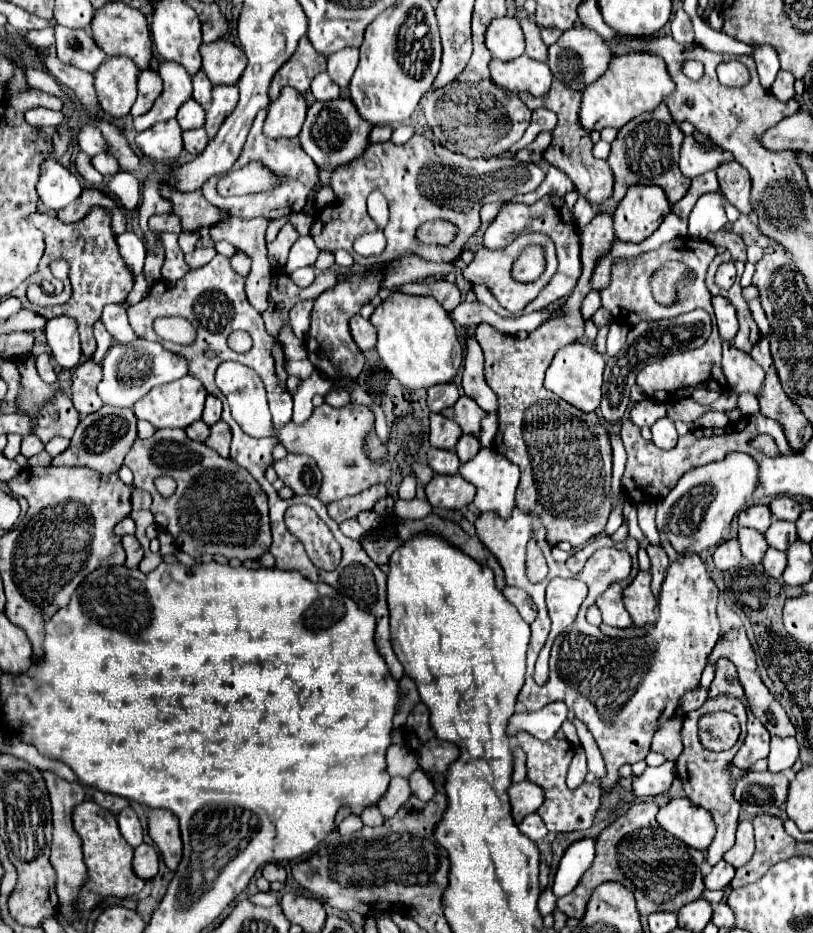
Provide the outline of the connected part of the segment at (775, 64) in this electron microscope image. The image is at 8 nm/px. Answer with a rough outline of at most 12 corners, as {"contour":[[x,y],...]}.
{"contour":[[755,48],[763,88],[771,88],[779,72],[779,58],[773,48]]}

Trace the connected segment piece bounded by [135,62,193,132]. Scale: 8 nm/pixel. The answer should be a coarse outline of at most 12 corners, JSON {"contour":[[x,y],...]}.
{"contour":[[163,62],[163,92],[147,114],[137,132],[175,118],[191,98],[191,76],[181,64]]}

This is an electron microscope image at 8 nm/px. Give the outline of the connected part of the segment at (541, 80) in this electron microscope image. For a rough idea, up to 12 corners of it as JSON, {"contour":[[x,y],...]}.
{"contour":[[527,54],[491,60],[491,82],[545,96],[551,70]]}

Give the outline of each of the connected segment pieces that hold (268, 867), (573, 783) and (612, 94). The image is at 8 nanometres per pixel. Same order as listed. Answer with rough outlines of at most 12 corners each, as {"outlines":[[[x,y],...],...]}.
{"outlines":[[[265,864],[263,876],[269,882],[285,882],[285,868]],[[581,746],[575,748],[567,772],[567,786],[577,788],[587,774],[587,758]],[[615,56],[579,122],[619,130],[675,90],[659,56]]]}

